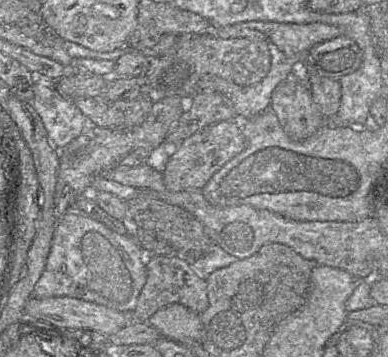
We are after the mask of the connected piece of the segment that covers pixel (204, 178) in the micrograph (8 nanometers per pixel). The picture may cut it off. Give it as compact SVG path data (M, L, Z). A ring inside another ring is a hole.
M235 120L208 125L186 138L169 158L163 172L165 186L172 192L201 190L209 179L245 148L242 129Z

